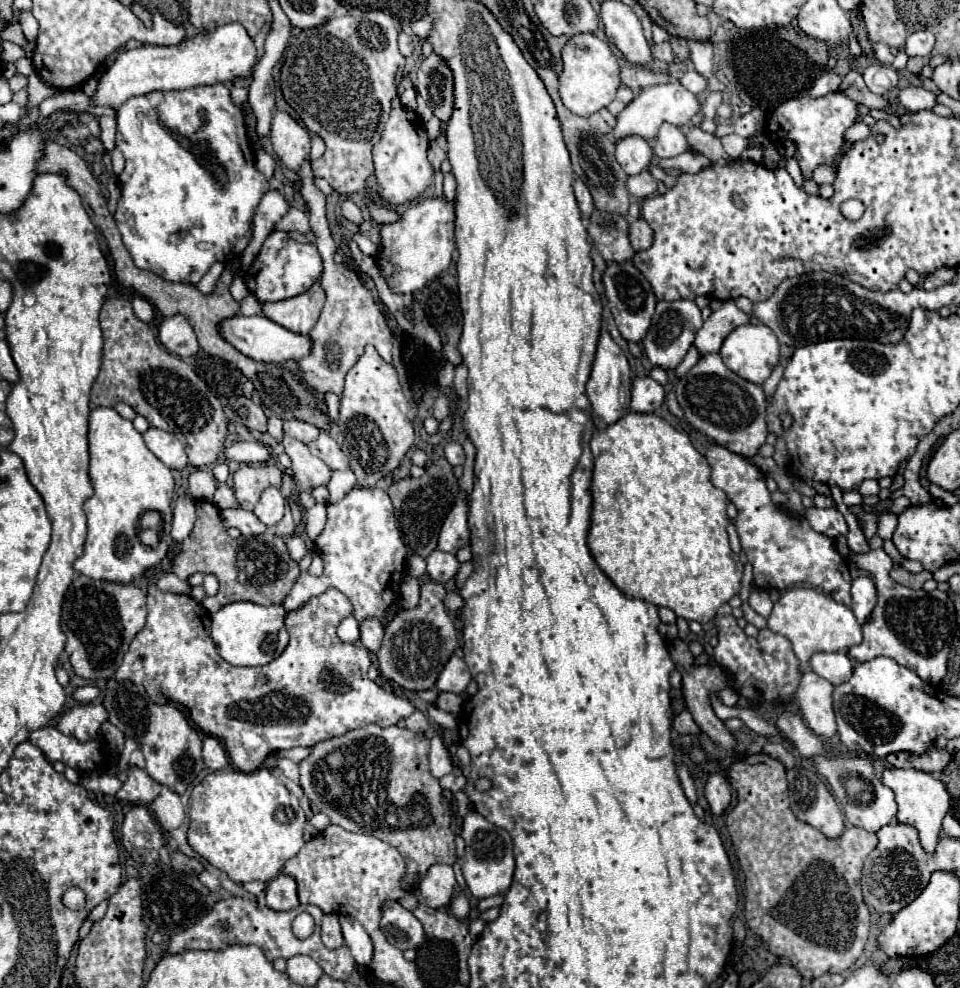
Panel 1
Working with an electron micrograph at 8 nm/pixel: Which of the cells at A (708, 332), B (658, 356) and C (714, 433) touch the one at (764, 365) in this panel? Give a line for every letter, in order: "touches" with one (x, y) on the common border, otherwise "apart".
A: touches (730, 332)
B: apart
C: touches (735, 372)

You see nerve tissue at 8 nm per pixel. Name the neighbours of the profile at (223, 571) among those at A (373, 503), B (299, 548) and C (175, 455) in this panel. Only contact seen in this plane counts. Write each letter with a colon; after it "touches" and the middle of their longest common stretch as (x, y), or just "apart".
A: touches (291, 588)
B: touches (288, 552)
C: apart

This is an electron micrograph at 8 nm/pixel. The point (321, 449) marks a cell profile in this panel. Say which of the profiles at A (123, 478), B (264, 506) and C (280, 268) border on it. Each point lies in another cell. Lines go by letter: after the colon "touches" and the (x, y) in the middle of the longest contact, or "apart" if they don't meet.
A: apart
B: apart
C: apart

